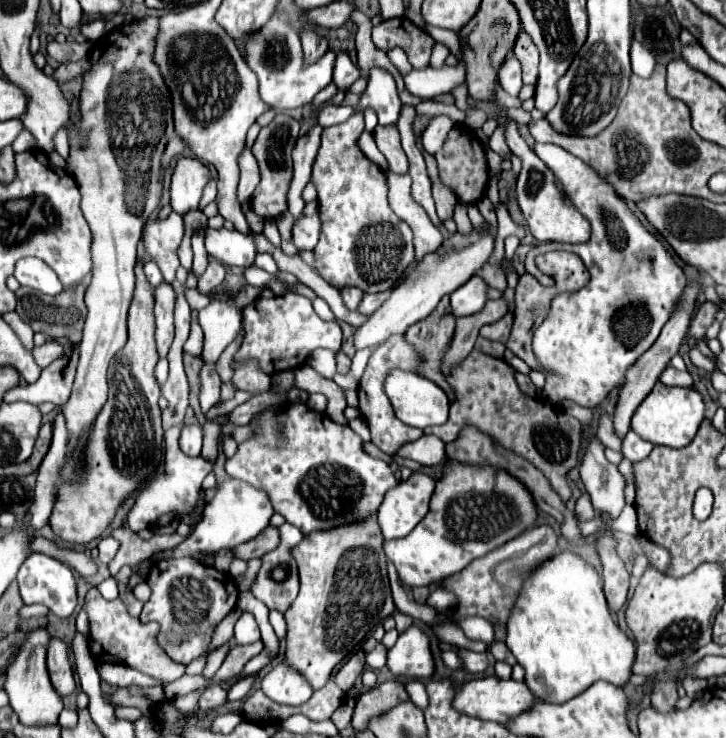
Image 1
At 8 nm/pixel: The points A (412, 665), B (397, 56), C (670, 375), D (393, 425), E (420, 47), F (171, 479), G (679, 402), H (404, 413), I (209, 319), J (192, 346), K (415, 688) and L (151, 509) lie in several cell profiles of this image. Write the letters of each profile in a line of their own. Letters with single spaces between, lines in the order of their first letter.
A
B
C
D
E
F L
G
H
I
J
K

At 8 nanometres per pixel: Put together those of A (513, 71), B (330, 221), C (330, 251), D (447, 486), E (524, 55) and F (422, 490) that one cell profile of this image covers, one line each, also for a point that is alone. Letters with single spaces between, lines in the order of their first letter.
A
B C
D
E
F

